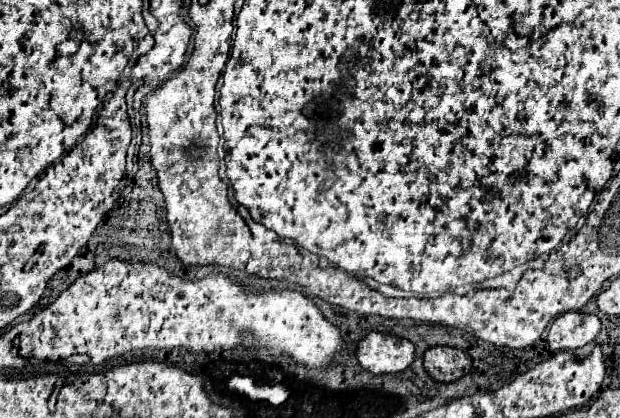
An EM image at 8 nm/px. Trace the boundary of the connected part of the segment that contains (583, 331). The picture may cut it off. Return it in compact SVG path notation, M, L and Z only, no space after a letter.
M565 312L549 328L547 342L551 350L571 350L589 344L601 330L601 320L595 314Z

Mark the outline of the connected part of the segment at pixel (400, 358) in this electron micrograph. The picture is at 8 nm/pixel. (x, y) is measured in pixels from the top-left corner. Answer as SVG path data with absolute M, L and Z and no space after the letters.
M371 332L357 348L357 360L371 374L403 372L413 362L415 346L399 336Z

